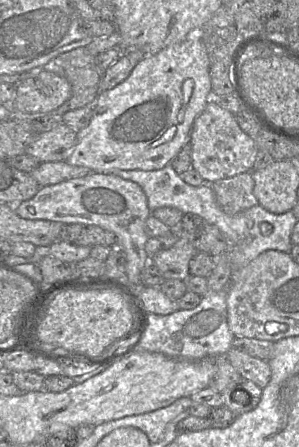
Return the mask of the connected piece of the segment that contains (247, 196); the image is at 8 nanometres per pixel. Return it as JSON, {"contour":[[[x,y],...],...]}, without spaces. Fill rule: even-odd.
{"contour":[[[244,172],[209,184],[217,204],[227,215],[232,216],[258,205],[253,194],[254,180],[251,172]]]}

